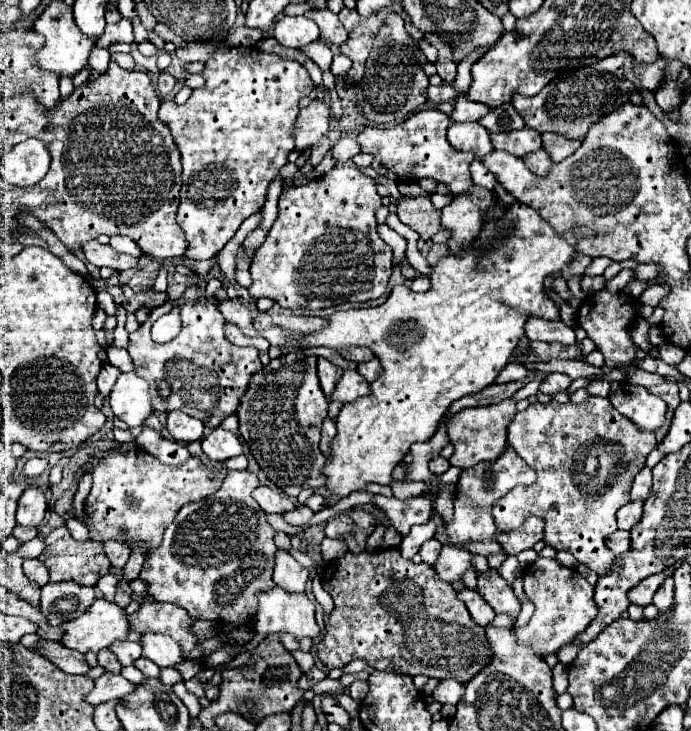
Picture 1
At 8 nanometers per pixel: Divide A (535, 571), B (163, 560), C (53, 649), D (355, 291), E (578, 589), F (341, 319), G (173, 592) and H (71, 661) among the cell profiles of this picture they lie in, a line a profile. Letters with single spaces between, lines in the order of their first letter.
A E
B G
C H
D
F

